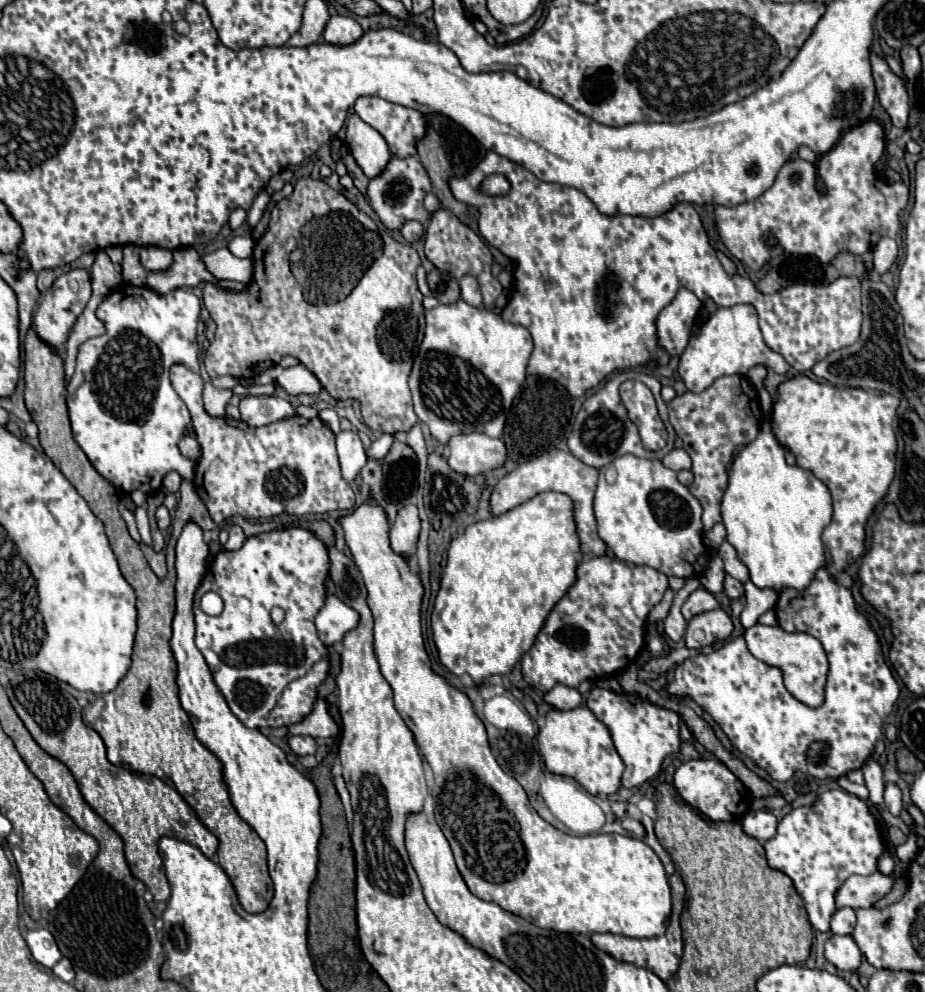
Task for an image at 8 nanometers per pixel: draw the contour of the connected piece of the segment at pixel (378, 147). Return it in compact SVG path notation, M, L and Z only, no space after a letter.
M356 114L348 118L346 142L356 164L362 168L362 172L368 178L378 176L388 166L388 160L392 158L386 140L380 136L380 132L376 132L372 126L360 120L360 116Z

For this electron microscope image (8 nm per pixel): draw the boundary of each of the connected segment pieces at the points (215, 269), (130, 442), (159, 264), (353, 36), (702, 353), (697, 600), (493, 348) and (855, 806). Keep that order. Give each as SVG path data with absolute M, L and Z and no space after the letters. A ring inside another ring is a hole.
M228 248L202 256L202 262L206 270L218 280L234 280L242 284L248 284L252 280L252 260L236 258Z
M126 282L114 292L106 296L96 310L106 332L98 338L86 340L78 350L76 372L68 382L66 402L74 440L86 452L94 468L124 492L142 490L144 494L152 494L160 490L162 478L172 470L176 470L184 480L194 480L196 464L190 458L184 458L178 450L178 440L184 436L186 428L190 428L190 414L168 380L168 368L174 362L184 362L186 366L198 364L198 360L194 360L194 350L198 356L196 324L200 316L200 300L192 290L184 288L156 294L146 286L132 286ZM114 292L120 292L118 304L114 304Z
M144 246L140 252L140 264L146 270L164 270L174 262L172 252L156 246Z
M332 16L324 28L324 40L328 44L352 44L362 36L362 26L350 16Z
M736 304L736 306L730 306L730 308L718 308L708 320L706 324L700 328L700 334L696 338L690 340L690 344L686 346L686 350L682 352L680 356L680 366L678 366L678 372L686 384L686 388L690 392L702 392L704 388L708 388L716 378L720 376L728 376L728 374L746 374L750 368L754 366L766 366L766 368L772 368L776 374L786 374L788 372L788 362L778 354L778 352L772 352L764 338L762 338L762 332L760 332L760 326L758 326L758 312L756 308L752 308L752 304Z
M698 588L698 590L692 592L690 598L684 602L684 606L682 606L682 616L684 616L686 620L690 620L690 618L694 618L696 614L710 612L710 610L716 610L716 608L718 608L716 598L714 598L708 590Z
M464 300L448 306L440 304L432 310L426 310L426 334L410 374L410 390L416 416L444 446L448 446L448 440L452 436L464 432L482 432L486 436L500 438L512 400L526 380L526 366L532 348L532 336L524 326L504 322L498 314L484 308L474 308Z
M828 790L812 806L802 806L786 814L778 824L776 836L764 842L764 850L768 864L792 878L804 900L812 928L830 932L838 886L854 872L876 872L884 844L880 828L864 800L842 790Z

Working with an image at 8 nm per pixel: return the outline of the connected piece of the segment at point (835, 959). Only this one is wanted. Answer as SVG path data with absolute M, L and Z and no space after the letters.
M832 934L826 942L824 956L838 970L846 970L846 972L856 972L862 962L862 952L858 950L852 936L834 936Z

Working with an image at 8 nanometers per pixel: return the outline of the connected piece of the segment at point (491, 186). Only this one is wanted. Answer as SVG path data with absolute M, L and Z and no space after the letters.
M488 176L482 184L482 192L490 194L490 196L498 196L498 194L506 194L510 190L510 184L504 176Z

